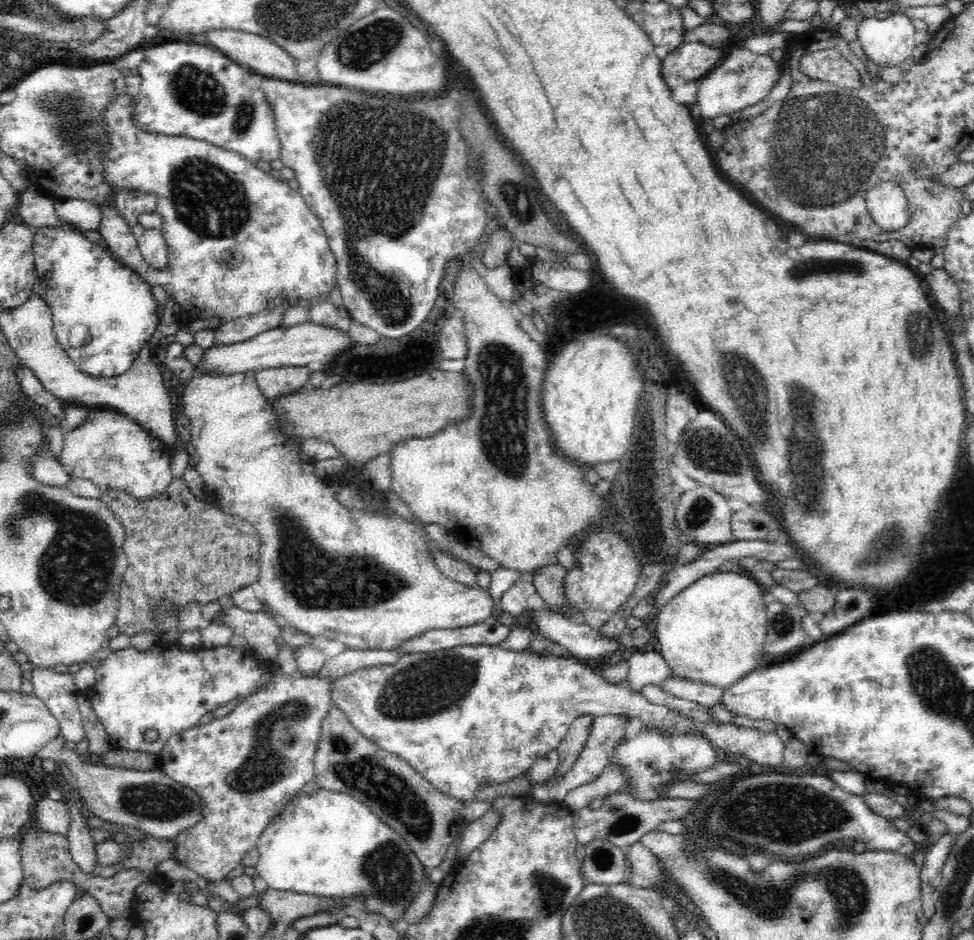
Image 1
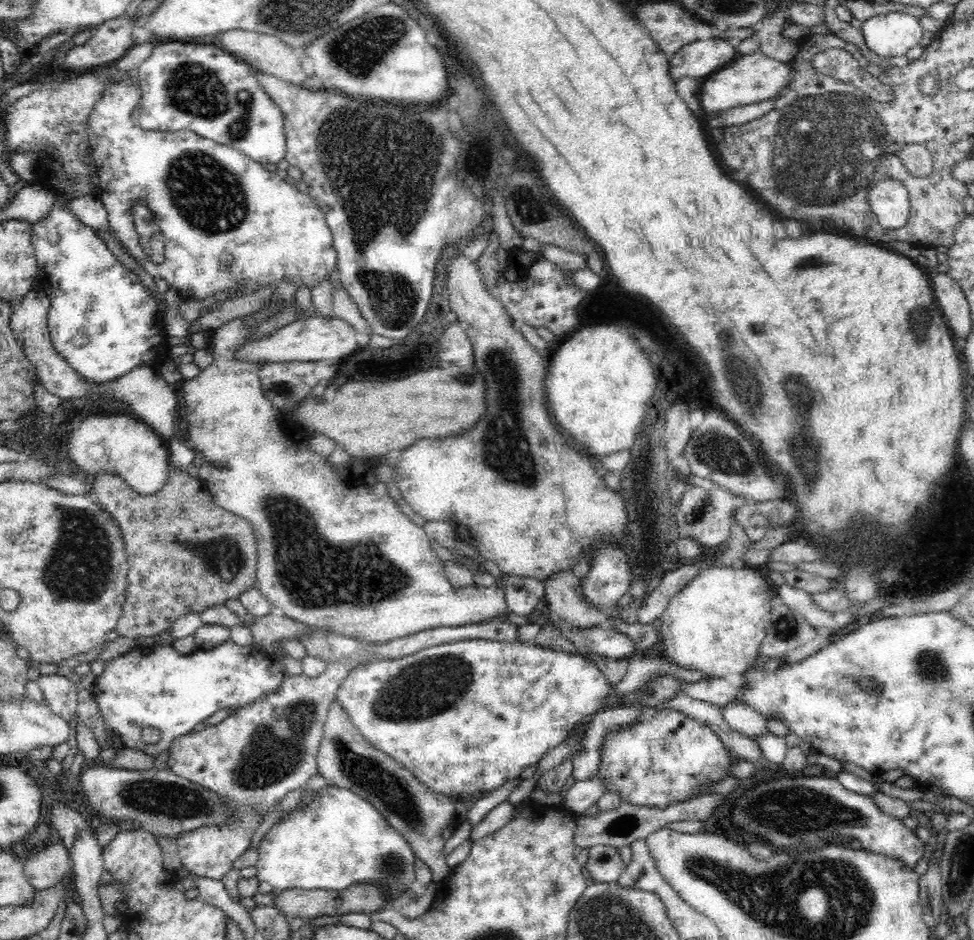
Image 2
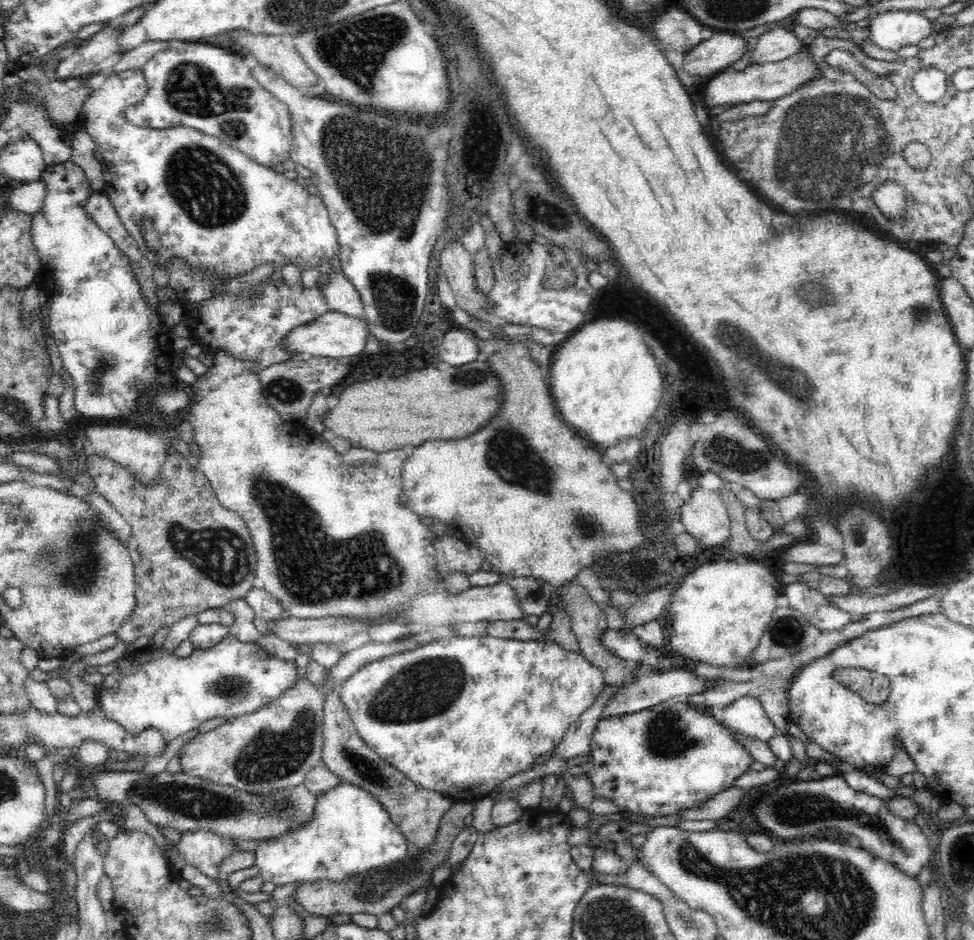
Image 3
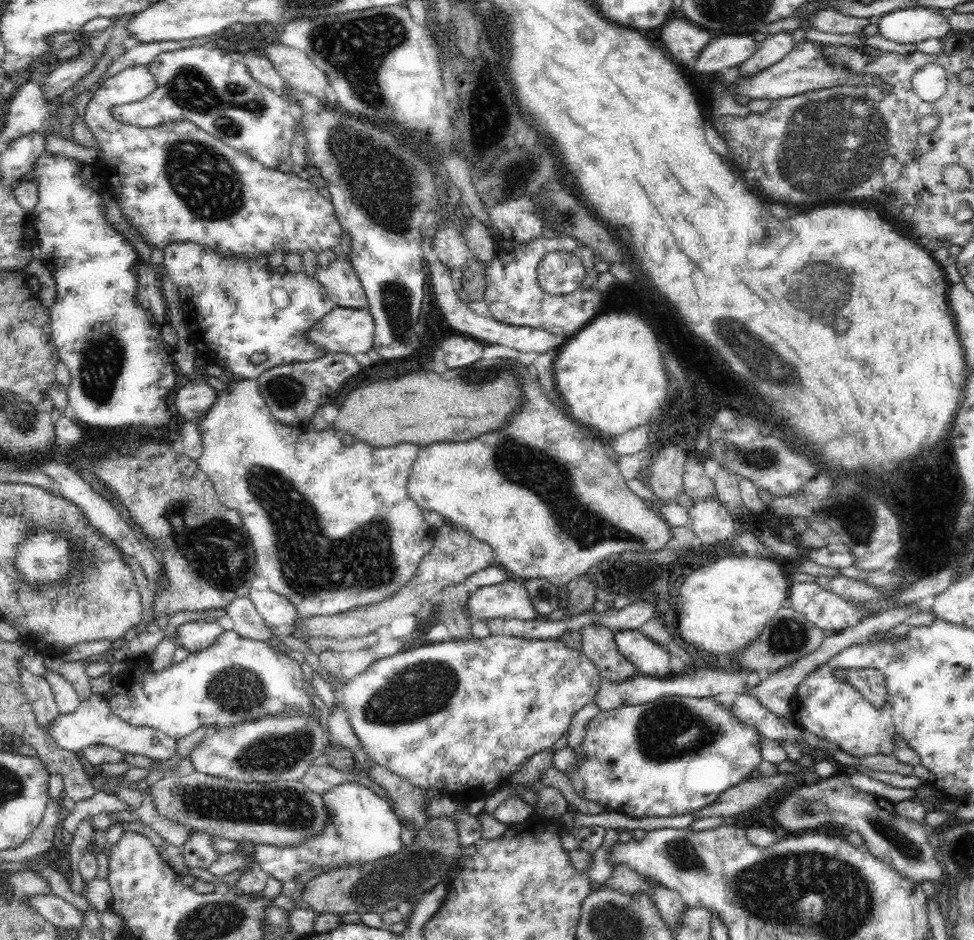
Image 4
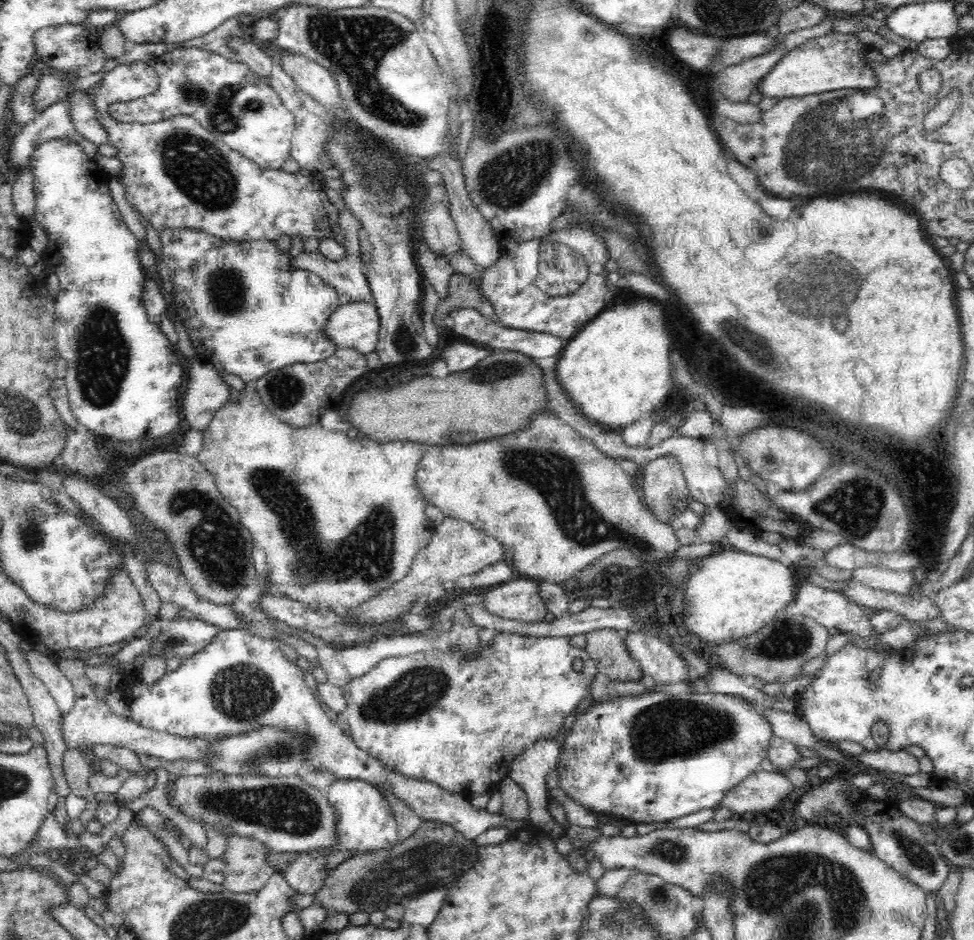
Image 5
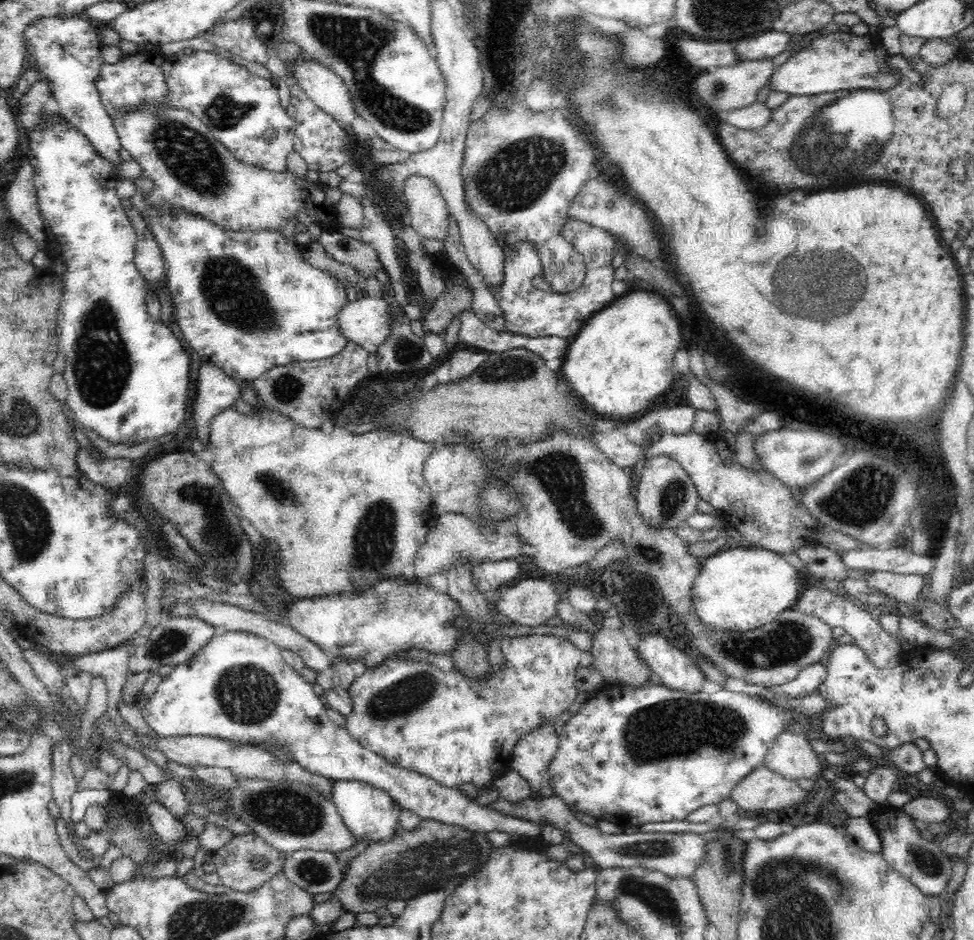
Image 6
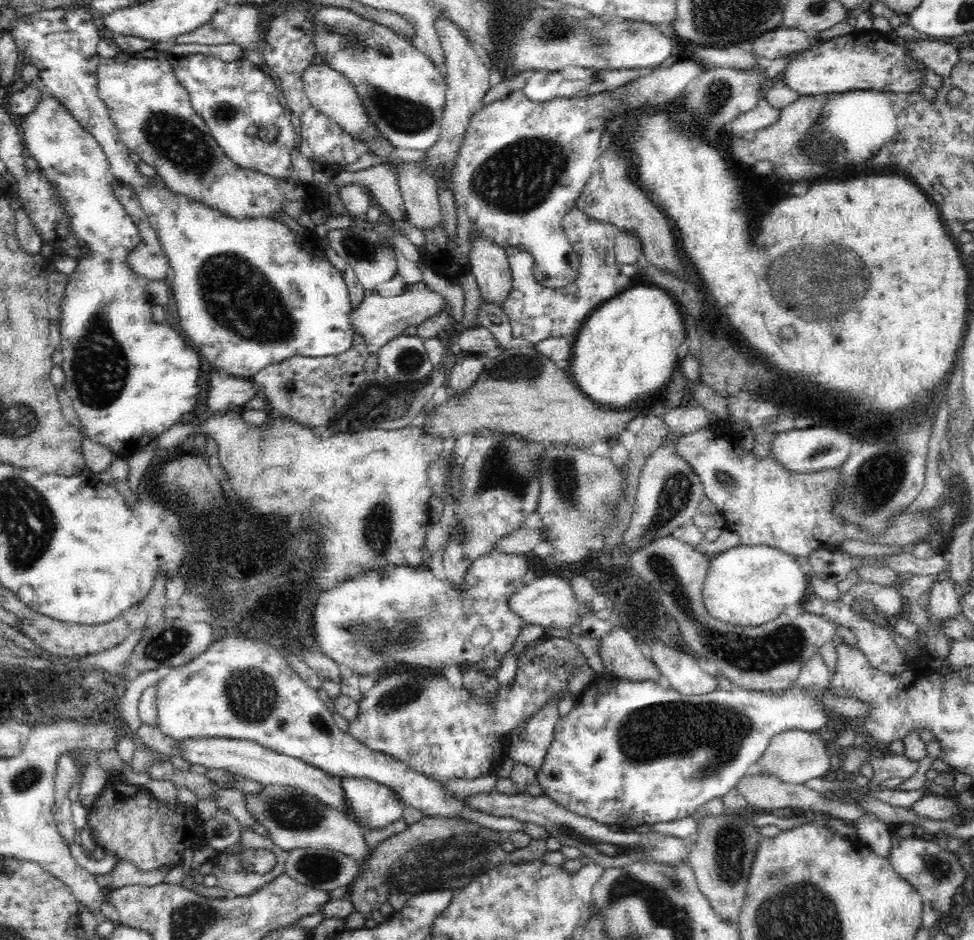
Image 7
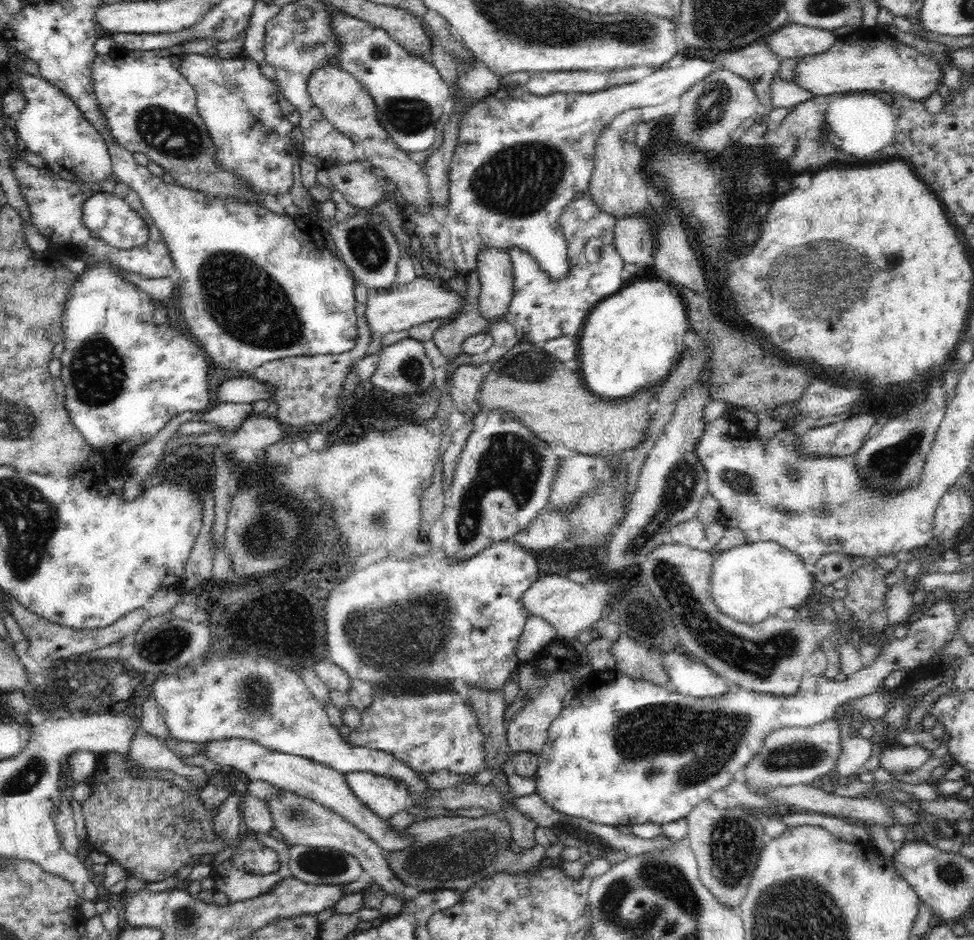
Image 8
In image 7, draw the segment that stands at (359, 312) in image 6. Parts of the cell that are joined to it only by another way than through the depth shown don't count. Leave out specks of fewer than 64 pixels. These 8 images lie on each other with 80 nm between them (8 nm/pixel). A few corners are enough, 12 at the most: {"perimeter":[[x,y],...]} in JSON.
{"perimeter":[[424,282],[397,296],[365,291],[351,310],[355,334],[377,354],[446,299]]}

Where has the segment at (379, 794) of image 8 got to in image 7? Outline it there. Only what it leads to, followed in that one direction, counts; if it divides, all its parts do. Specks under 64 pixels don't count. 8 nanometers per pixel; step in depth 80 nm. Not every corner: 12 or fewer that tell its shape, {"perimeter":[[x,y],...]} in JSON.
{"perimeter":[[342,778],[347,815],[368,830],[396,822],[405,806],[391,788]]}

